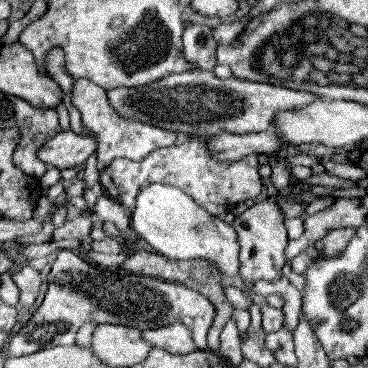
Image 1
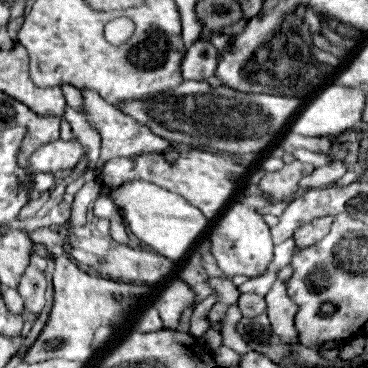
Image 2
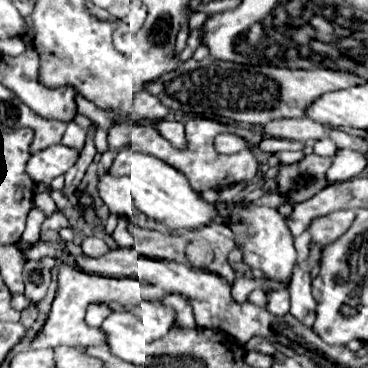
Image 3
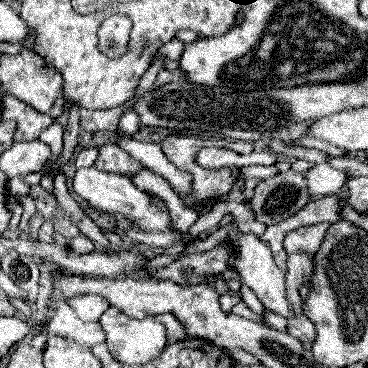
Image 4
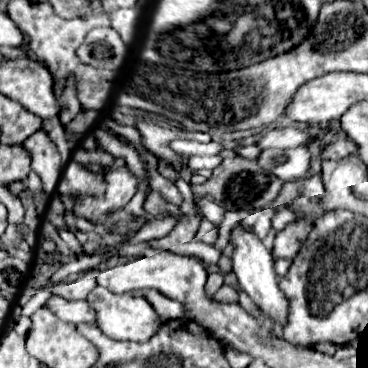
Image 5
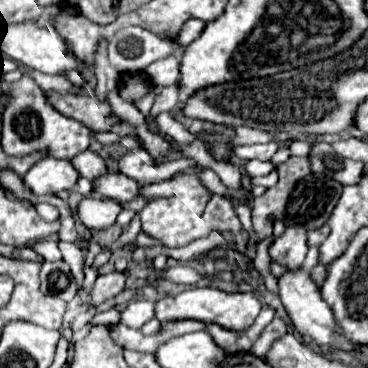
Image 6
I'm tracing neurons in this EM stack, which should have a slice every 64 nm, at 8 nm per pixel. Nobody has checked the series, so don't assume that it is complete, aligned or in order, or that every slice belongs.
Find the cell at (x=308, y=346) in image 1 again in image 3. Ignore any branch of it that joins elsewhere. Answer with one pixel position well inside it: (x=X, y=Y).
(x=303, y=305)

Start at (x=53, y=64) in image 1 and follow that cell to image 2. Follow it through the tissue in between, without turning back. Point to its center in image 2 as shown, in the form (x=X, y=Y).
(x=73, y=98)

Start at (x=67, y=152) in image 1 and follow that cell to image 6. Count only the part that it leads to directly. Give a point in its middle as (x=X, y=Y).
(x=55, y=175)

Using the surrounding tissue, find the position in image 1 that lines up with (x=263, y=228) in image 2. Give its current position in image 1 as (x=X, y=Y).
(x=282, y=237)

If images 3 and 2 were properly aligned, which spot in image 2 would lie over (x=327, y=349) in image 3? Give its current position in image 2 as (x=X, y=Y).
(x=304, y=348)

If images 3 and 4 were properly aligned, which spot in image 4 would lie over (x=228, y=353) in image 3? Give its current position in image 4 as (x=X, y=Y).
(x=211, y=363)

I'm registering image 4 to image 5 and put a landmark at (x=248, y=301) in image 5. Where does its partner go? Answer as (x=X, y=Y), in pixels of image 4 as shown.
(x=271, y=320)

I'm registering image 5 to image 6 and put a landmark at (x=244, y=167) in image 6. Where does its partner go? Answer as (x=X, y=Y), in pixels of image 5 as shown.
(x=183, y=159)

